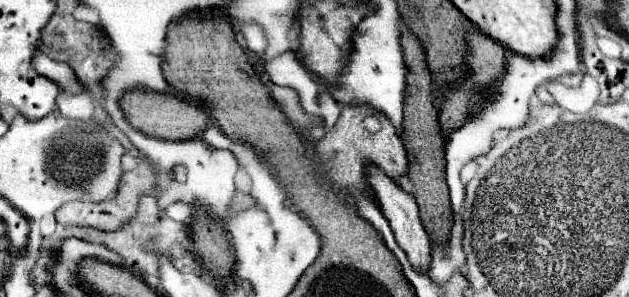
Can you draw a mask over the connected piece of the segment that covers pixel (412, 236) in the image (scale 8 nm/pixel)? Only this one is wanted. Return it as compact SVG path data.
M368 163L366 165L366 177L368 183L376 195L376 201L384 213L384 217L388 219L398 245L408 253L408 259L412 261L412 265L416 265L416 269L424 269L428 271L428 263L430 263L430 237L424 231L424 225L420 221L420 213L418 213L418 203L414 199L414 195L406 193L398 183L394 183L380 167Z

